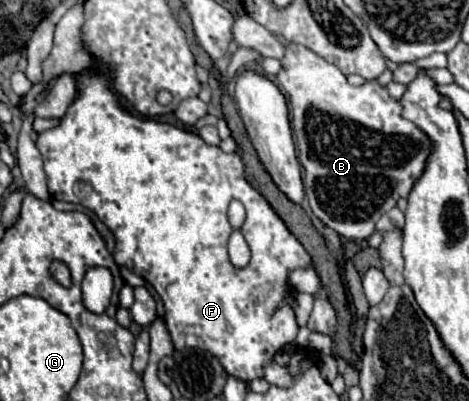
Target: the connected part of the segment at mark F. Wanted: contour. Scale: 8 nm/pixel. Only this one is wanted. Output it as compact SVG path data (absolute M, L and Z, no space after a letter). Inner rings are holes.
M82 70L78 72L74 78L78 78L78 98L70 104L70 110L66 110L66 114L60 118L60 124L42 132L36 140L36 146L44 158L44 172L48 176L48 190L52 194L52 198L58 200L66 200L66 202L76 202L82 204L84 208L92 210L114 234L116 238L116 250L114 250L114 260L118 266L124 266L128 270L132 270L134 274L142 276L146 282L150 282L154 286L154 290L160 294L162 302L164 302L164 324L170 332L170 338L174 342L176 350L184 350L184 348L200 348L200 350L208 350L210 354L214 354L224 370L242 380L242 382L252 382L256 378L264 376L264 366L270 364L274 360L274 356L288 344L292 344L296 340L298 334L298 324L294 318L294 298L292 298L292 290L288 284L288 274L296 268L312 268L312 258L310 254L304 250L304 246L300 244L300 240L286 228L286 224L282 222L282 218L274 212L274 208L268 204L268 200L246 180L246 172L244 172L244 162L238 154L226 154L222 152L218 146L208 146L198 134L194 132L186 132L180 130L172 124L166 122L156 122L156 120L140 120L138 116L130 114L128 110L124 110L118 102L116 92L110 88L112 82L108 78L108 74L98 72L98 70ZM232 200L240 200L246 208L246 220L240 228L242 236L246 238L252 258L250 264L244 268L234 268L230 264L228 258L228 238L232 234L230 230L230 222L228 222L228 204Z

